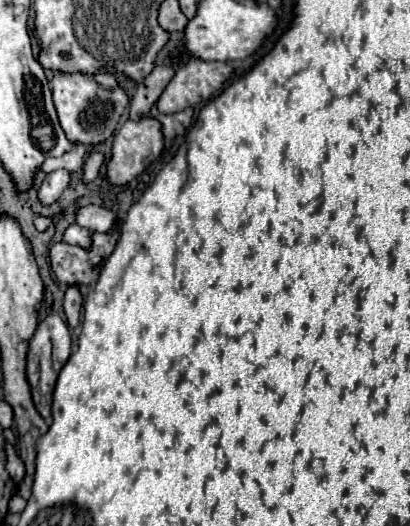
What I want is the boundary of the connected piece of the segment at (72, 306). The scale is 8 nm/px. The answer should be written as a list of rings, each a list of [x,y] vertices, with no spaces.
[[[70,286],[64,296],[64,312],[68,324],[74,328],[80,322],[80,312],[82,312],[82,294],[76,286]]]

